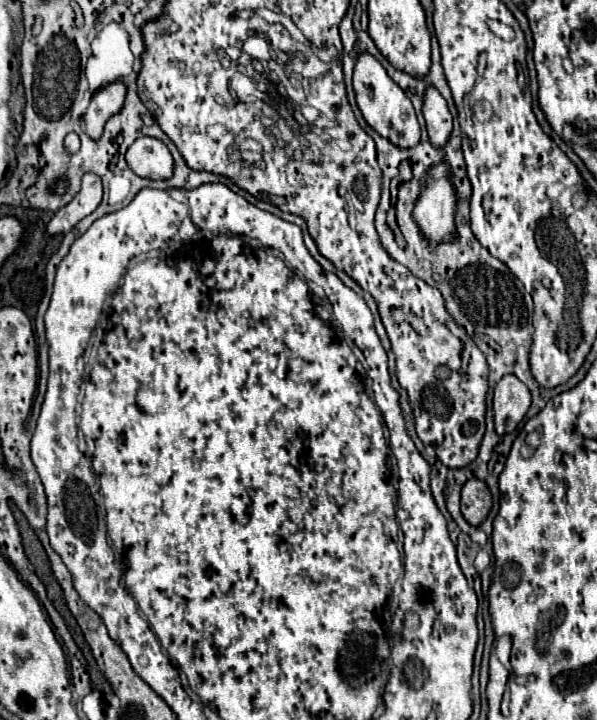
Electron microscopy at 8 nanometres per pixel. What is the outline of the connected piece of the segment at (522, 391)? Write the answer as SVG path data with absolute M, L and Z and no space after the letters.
M506 374L494 388L494 424L498 434L510 434L530 408L530 390L514 374Z

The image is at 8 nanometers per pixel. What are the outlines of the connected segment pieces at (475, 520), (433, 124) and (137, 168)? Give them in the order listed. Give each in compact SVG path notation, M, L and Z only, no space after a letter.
M468 480L462 488L462 514L472 524L478 526L484 522L492 508L492 496L490 490L482 480Z
M428 86L424 92L424 106L422 106L422 114L430 132L430 142L436 148L442 148L450 136L450 128L452 128L452 114L448 110L448 104L444 100L444 96L434 88Z
M138 138L126 152L126 162L140 178L168 180L174 172L170 150L156 138Z

